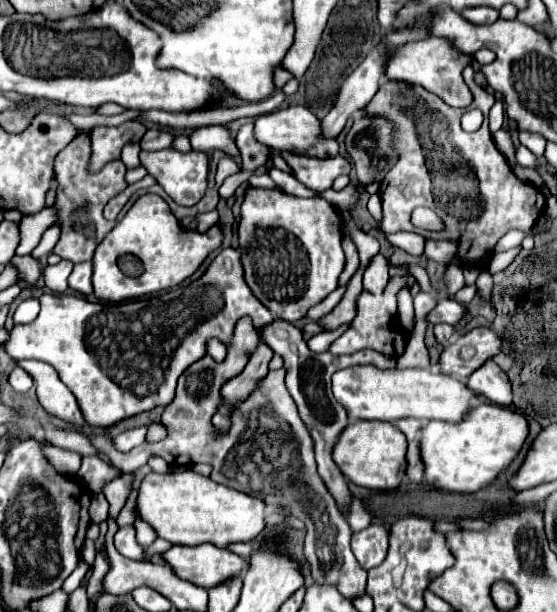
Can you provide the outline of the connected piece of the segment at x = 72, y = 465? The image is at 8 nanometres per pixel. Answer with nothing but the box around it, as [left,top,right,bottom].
[43,442,81,474]

